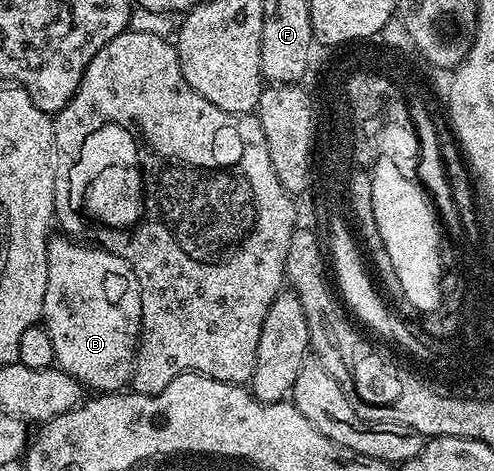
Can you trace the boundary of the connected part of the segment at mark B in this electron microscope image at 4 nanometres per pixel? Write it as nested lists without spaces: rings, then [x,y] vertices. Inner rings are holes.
[[[50,237],[47,248],[47,296],[43,296],[43,312],[41,313],[45,331],[51,336],[51,344],[55,348],[55,362],[62,370],[66,370],[72,378],[77,379],[82,387],[93,389],[93,392],[121,392],[130,385],[133,377],[133,364],[137,357],[137,344],[141,337],[141,289],[139,280],[133,271],[128,257],[112,254],[109,250],[96,250],[93,246],[80,246],[69,238]]]

